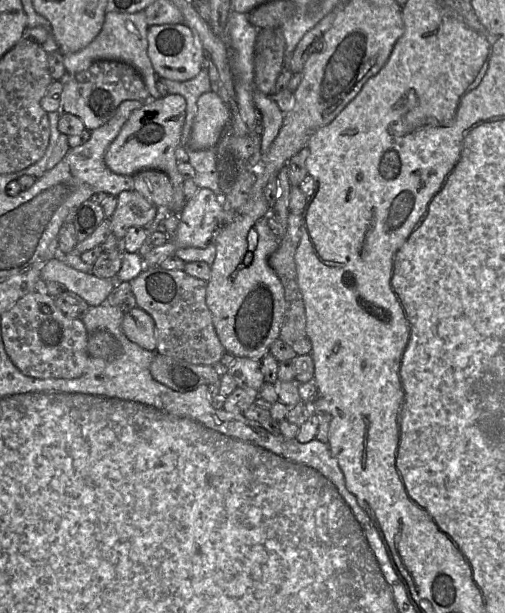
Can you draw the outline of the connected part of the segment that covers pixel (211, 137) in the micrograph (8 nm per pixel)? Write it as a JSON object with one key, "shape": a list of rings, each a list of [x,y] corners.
{"shape":[[[213,91],[202,94],[190,135],[191,148],[198,151],[215,148],[229,122],[230,111],[221,98]]]}

